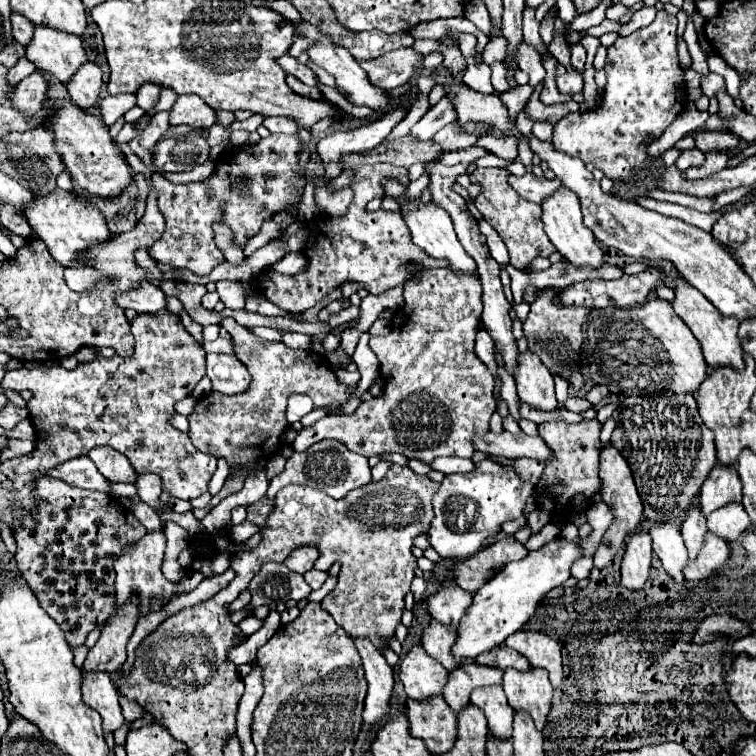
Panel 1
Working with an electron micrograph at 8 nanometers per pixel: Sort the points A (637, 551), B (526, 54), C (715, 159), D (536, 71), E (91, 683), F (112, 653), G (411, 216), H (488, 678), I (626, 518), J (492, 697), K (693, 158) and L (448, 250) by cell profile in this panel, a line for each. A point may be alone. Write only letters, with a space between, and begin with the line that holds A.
A
B D
C
E
F
G L
H
I
J
K

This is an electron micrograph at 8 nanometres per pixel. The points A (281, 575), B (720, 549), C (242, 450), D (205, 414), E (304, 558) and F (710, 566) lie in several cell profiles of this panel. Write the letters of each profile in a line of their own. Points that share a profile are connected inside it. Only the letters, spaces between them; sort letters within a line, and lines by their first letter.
A
B F
C D
E

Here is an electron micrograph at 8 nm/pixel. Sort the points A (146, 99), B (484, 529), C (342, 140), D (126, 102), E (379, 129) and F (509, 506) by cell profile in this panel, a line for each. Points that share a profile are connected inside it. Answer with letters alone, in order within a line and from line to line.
A
B F
C E
D

